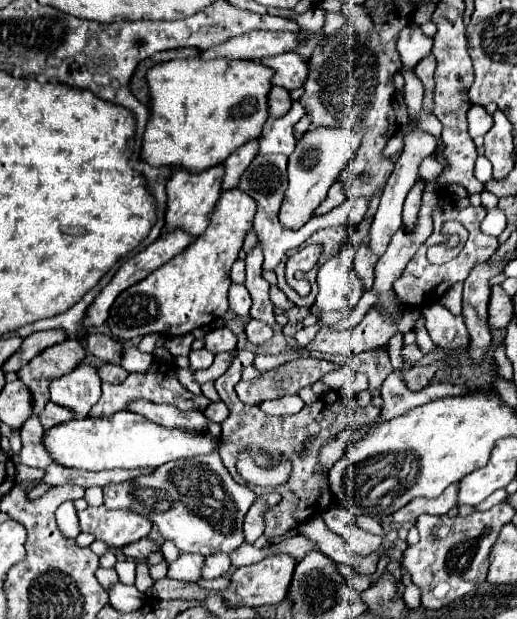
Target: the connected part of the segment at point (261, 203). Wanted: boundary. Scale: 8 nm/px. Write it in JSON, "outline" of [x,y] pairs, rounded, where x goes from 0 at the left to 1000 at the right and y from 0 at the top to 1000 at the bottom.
{"outline":[[[499,250],[484,263],[484,270],[472,276],[472,283],[468,283],[464,296],[460,296],[464,305],[472,305],[480,315],[487,315],[499,325],[499,344],[495,344],[495,357],[491,357],[491,373],[499,380],[499,389],[503,389],[503,399],[507,399],[507,409],[511,409],[511,438],[530,438],[557,402],[565,402],[569,396],[584,396],[609,373],[644,363],[673,362],[675,357],[677,325],[667,323],[662,331],[648,334],[632,346],[603,351],[576,373],[549,370],[542,354],[538,354],[538,338],[542,338],[542,321],[549,318],[549,309],[557,305],[553,257],[557,254],[549,254],[549,250],[526,250],[526,254]]]}

